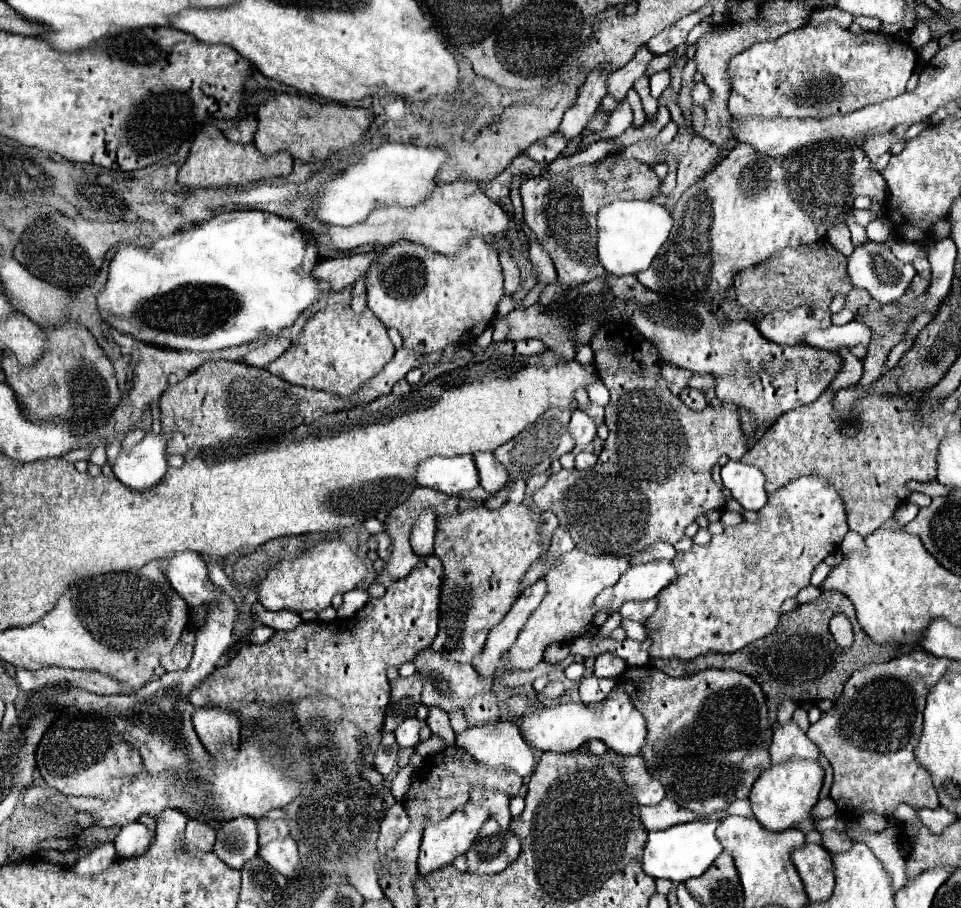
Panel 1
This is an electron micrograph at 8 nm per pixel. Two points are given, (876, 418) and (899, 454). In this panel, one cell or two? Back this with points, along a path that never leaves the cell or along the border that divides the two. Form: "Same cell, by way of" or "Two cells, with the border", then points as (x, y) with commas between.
Same cell, by way of (900, 444)

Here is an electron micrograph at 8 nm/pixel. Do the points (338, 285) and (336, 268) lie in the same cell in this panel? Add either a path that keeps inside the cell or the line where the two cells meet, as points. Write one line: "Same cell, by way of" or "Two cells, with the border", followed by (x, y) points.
Same cell, by way of (338, 277)

